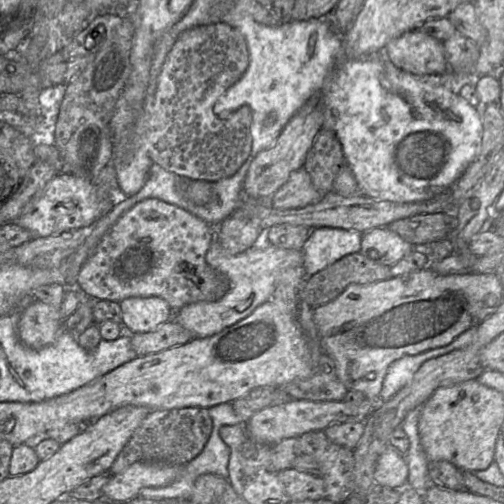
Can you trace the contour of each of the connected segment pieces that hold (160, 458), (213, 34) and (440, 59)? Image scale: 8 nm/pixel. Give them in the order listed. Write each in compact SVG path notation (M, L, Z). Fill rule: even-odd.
M184 407L151 411L120 451L110 472L117 474L138 461L162 462L183 466L203 450L212 432L208 408Z
M215 23L184 31L165 58L154 94L146 92L142 112L133 128L133 139L146 144L155 164L180 177L214 183L235 175L250 155L250 114L235 110L229 112L226 118L220 118L214 113L213 106L243 76L248 65L247 43L236 28L226 23Z
M418 29L392 39L384 53L397 68L411 74L444 75L449 71L443 42Z

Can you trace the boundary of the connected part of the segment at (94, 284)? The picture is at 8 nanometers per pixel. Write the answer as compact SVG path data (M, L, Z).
M147 199L141 201L134 205L126 213L124 213L113 225L113 227L103 236L103 238L95 248L94 252L82 265L77 275L76 287L80 290L80 292L83 295L92 298L93 300L109 300L121 302L131 297L159 297L164 299L169 304L173 312L176 312L182 307L195 302L218 301L228 292L229 281L224 275L212 269L206 263L205 259L209 247L211 246L213 240L216 238L216 228L217 227L211 226L210 224L197 218L189 212L176 206L165 203L163 201L157 199Z

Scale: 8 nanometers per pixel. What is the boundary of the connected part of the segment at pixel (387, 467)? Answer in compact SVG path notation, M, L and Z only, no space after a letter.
M389 442L376 462L374 472L376 483L389 488L404 488L407 486L408 474L405 454L401 454Z

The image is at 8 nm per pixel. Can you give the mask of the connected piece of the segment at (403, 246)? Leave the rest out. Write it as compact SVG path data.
M383 226L363 233L359 252L380 264L392 266L413 249L413 244L405 241L388 226Z

